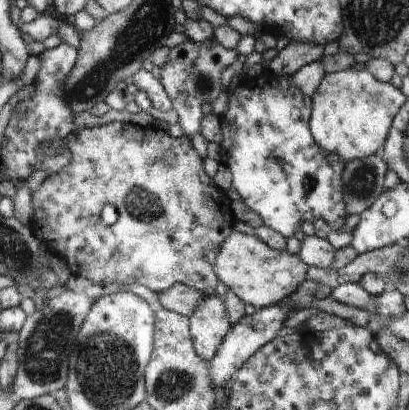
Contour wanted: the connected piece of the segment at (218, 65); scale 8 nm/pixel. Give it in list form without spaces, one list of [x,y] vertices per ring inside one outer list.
[[[210,39],[206,43],[184,40],[183,43],[171,49],[168,61],[161,69],[161,84],[164,86],[173,108],[178,114],[178,121],[184,135],[195,137],[200,135],[202,118],[202,105],[208,101],[214,101],[218,97],[218,91],[223,91],[224,86],[220,83],[224,68],[242,60],[235,49],[226,49],[223,45]]]

